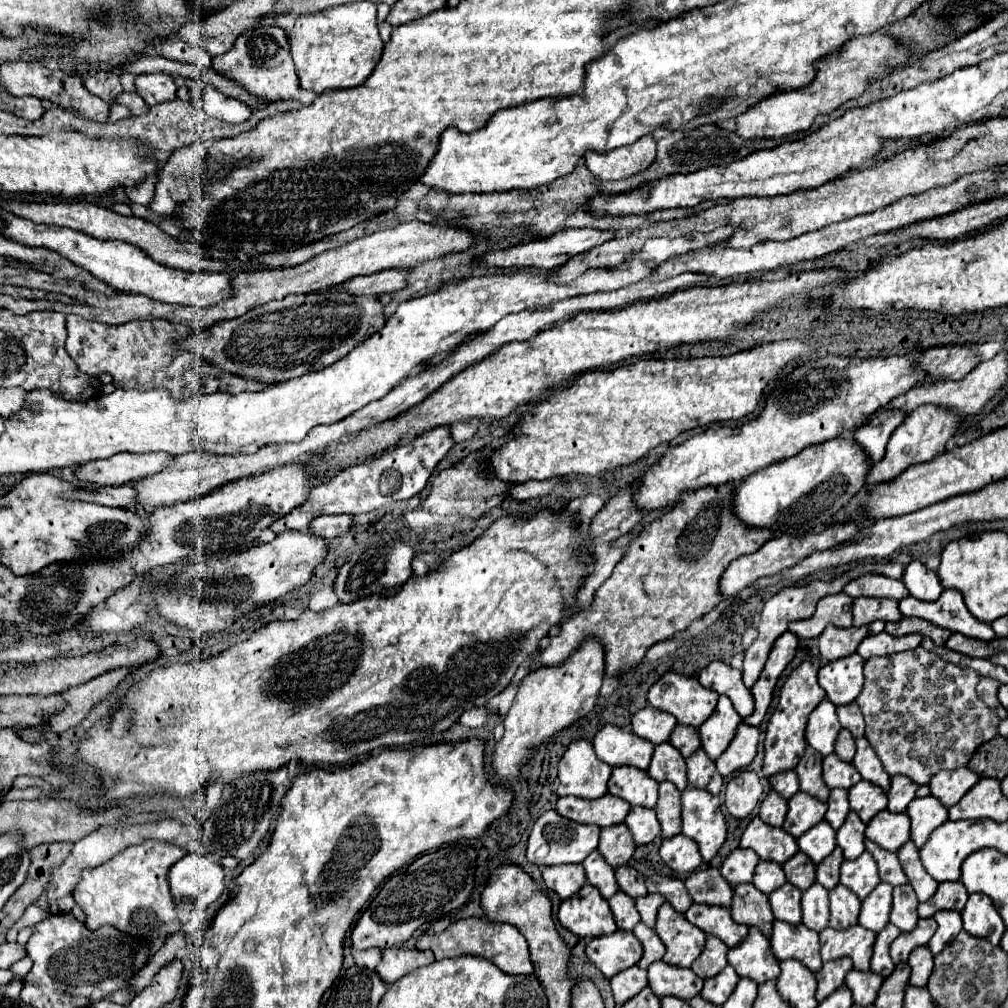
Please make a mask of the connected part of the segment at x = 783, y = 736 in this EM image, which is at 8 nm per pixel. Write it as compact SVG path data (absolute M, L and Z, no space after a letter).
M811 658L801 662L785 680L781 694L779 694L779 704L775 712L769 718L767 724L767 734L765 734L765 760L763 760L763 774L769 778L773 774L793 770L803 752L805 752L805 724L809 714L815 710L815 706L825 698L825 692L821 692L821 686L817 684L817 670L819 670L819 658Z

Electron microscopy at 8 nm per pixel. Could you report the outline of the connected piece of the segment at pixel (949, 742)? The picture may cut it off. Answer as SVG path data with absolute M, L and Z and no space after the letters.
M921 646L915 648L915 650L907 650L907 652L899 652L899 654L891 654L891 656L881 656L881 658L871 658L865 662L865 684L863 684L863 692L857 696L855 704L861 706L863 710L863 718L865 718L865 724L867 724L867 732L865 732L865 738L869 740L871 748L875 750L875 754L879 756L885 772L889 776L895 776L895 774L903 774L907 778L911 778L915 784L929 784L929 780L941 772L941 770L955 770L955 768L961 768L965 766L969 760L971 760L971 754L983 744L983 742L989 742L991 738L997 736L997 726L999 726L999 718L995 714L995 708L987 708L975 694L975 686L979 682L979 674L971 668L961 668L961 666L951 666L947 662L943 662L937 654L933 652L927 652L923 650Z

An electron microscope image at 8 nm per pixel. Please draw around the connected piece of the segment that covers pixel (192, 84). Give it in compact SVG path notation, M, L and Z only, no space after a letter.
M185 80L185 84L189 86L189 92L191 92L191 102L195 102L197 104L197 108L201 108L203 106L203 100L201 100L201 90L203 90L203 86L201 86L201 82L197 82L197 80Z

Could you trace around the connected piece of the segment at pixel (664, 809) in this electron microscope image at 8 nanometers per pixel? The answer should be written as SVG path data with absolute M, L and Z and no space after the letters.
M659 784L659 800L655 812L663 838L671 838L681 832L681 792L675 788L675 784Z

